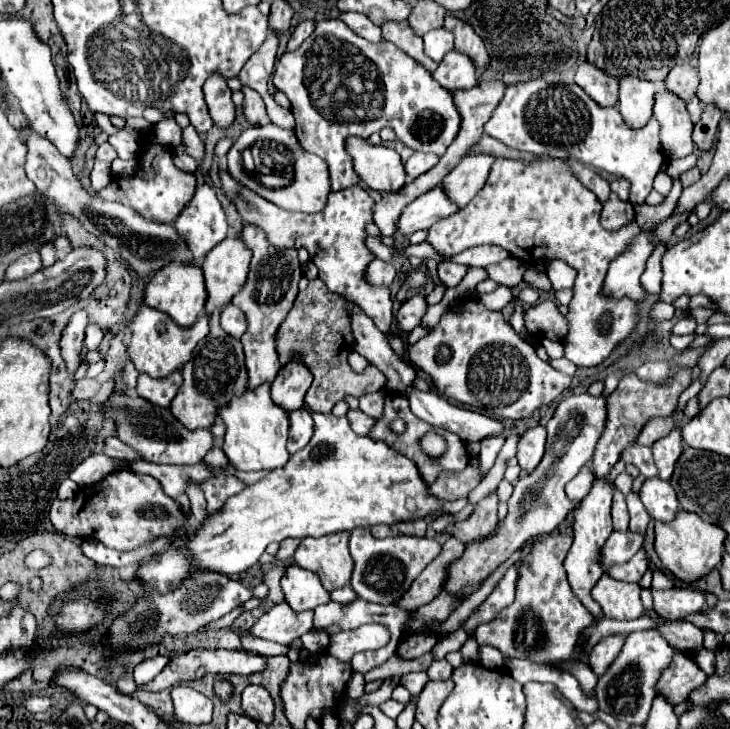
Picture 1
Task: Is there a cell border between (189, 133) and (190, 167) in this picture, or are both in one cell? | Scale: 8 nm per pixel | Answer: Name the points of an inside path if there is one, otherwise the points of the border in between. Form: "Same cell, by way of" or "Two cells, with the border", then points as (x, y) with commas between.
Two cells, with the border (182, 145), (186, 154), (192, 156), (200, 167)

